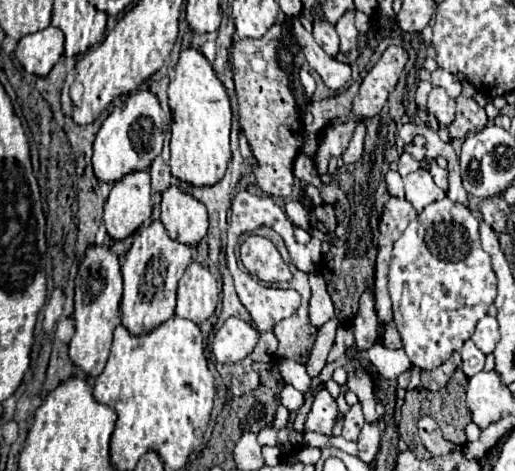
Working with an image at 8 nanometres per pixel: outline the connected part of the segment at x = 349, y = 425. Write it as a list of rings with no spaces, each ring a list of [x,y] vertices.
[[[354,404],[354,406],[350,408],[350,412],[346,414],[346,418],[344,418],[344,426],[342,426],[342,438],[356,442],[356,440],[358,440],[358,436],[360,436],[362,424],[364,424],[362,408],[360,408],[360,404]]]

